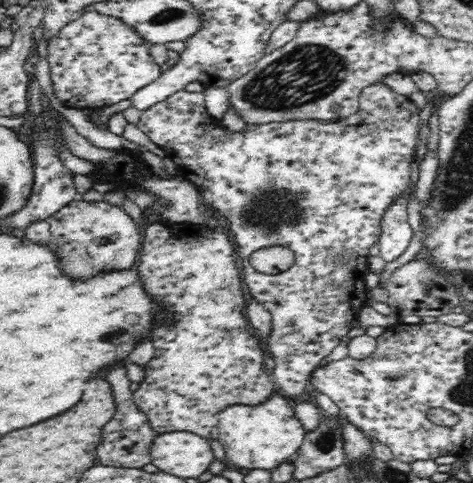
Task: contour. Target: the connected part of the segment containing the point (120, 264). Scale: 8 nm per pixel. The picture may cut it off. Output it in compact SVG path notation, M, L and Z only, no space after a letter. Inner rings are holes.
M73 200L46 220L50 224L49 246L59 252L63 274L71 278L89 278L103 270L131 268L141 250L141 232L137 222L122 207L105 201Z

